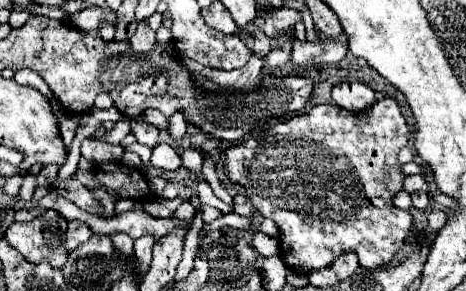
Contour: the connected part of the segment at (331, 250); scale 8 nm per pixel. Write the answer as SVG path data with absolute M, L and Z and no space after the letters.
M390 97L378 99L374 105L370 105L362 113L344 111L338 105L316 105L316 107L312 107L306 113L292 115L290 119L280 121L280 123L276 123L276 125L260 131L258 135L252 135L244 143L238 143L238 145L228 147L226 149L224 167L226 167L226 175L228 175L230 181L240 183L240 185L246 185L248 199L252 201L252 207L258 213L262 213L262 217L268 217L268 219L272 219L278 225L278 229L280 229L280 255L284 257L284 261L286 261L286 265L290 269L300 271L300 273L310 273L314 269L330 267L334 263L334 259L340 257L346 251L358 253L360 255L360 263L362 263L364 269L380 269L384 263L388 263L392 257L396 257L396 253L404 247L404 239L408 237L408 227L412 227L412 215L408 211L400 211L400 209L396 209L392 205L392 197L394 197L394 193L398 193L402 189L402 181L404 181L404 175L400 173L400 165L396 161L396 153L408 141L410 141L410 133L408 133L406 119L402 117L398 103L394 99L390 99Z

